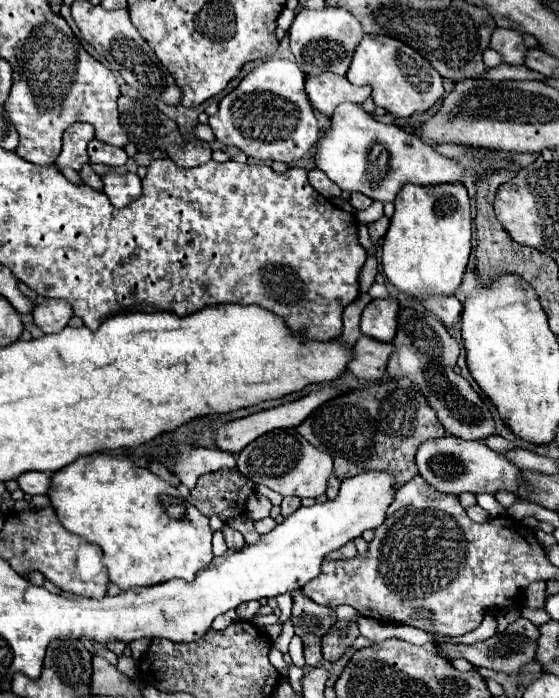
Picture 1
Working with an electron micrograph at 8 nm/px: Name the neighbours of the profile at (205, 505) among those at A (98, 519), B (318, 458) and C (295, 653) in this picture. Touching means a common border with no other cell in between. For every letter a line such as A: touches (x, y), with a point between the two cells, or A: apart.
A: touches (196, 508)
B: touches (246, 477)
C: apart

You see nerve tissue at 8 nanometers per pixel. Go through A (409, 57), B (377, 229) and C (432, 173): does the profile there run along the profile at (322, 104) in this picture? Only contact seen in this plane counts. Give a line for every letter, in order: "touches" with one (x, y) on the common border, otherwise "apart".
A: touches (359, 85)
B: apart
C: touches (343, 102)

